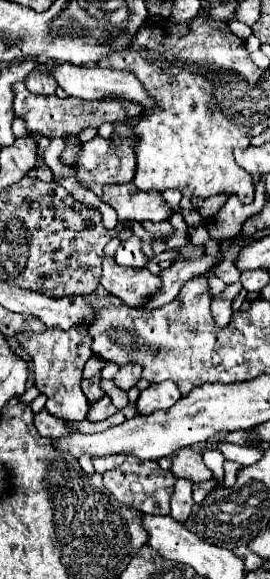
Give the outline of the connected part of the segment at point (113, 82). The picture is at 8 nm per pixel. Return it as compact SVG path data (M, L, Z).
M63 62L53 70L53 74L55 74L55 80L59 82L59 86L67 92L67 96L75 96L75 98L83 98L83 100L117 98L117 100L137 102L145 108L155 106L155 100L147 94L145 86L129 70L113 70L113 68L99 68L99 66L71 66L71 64Z

